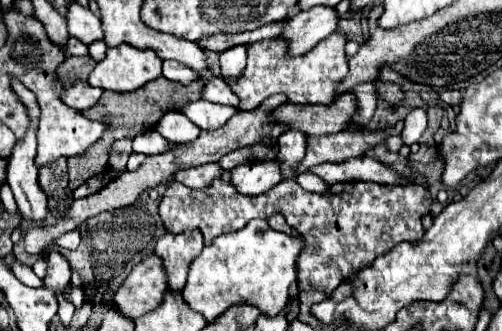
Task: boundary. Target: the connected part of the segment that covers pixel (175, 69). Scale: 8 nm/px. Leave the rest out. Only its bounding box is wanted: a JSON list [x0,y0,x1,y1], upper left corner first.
[162,60,200,84]

